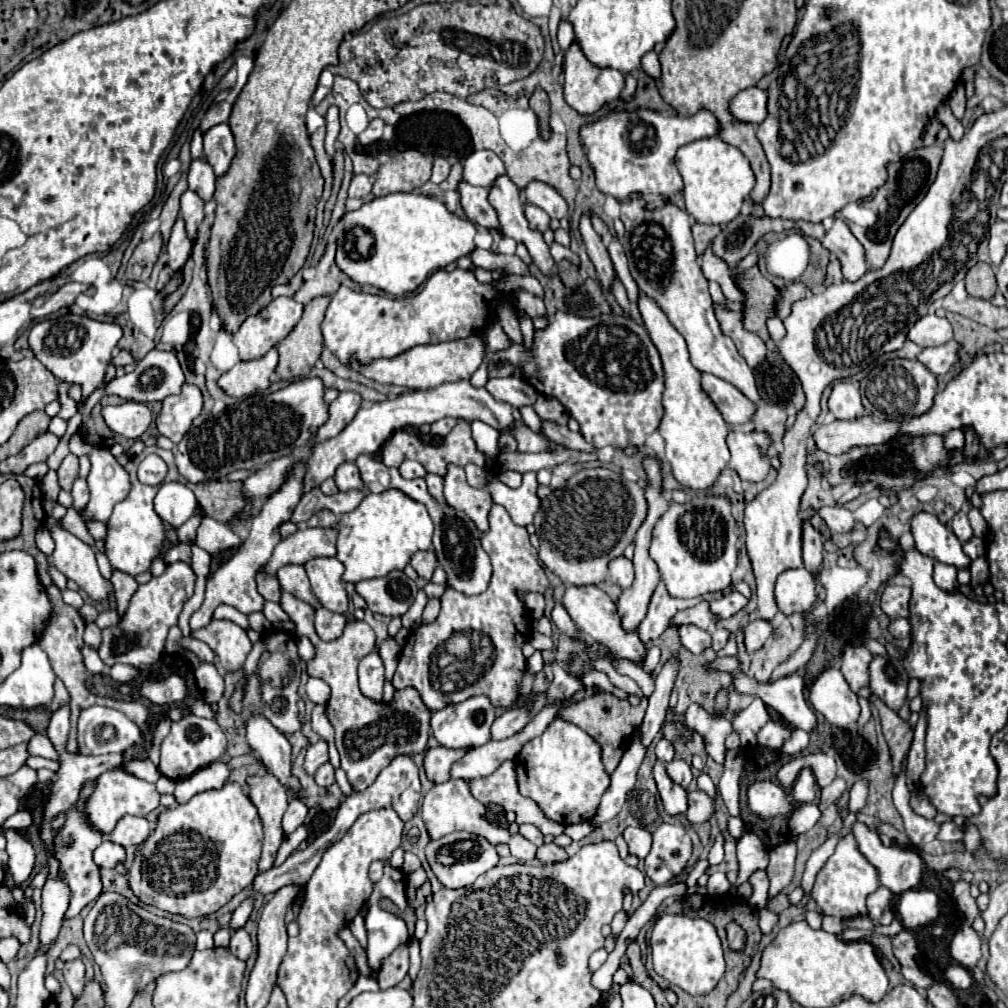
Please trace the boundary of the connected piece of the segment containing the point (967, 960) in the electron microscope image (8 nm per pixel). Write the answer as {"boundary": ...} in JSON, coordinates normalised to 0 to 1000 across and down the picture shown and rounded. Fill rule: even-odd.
{"boundary":[[[956,915],[944,929],[942,946],[950,956],[968,956],[974,950],[972,944],[972,929],[968,923]]]}

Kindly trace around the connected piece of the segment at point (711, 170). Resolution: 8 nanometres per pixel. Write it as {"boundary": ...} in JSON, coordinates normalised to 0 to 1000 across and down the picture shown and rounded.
{"boundary":[[[712,135],[677,145],[671,153],[671,167],[679,177],[681,210],[694,222],[720,222],[734,212],[734,206],[748,187],[748,171],[740,155],[716,141]]]}

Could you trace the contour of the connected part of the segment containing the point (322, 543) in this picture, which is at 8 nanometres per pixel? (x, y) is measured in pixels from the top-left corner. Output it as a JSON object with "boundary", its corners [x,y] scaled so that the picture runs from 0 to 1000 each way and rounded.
{"boundary":[[[296,524],[290,532],[276,538],[270,554],[260,563],[262,569],[274,571],[276,563],[284,560],[304,560],[310,554],[333,552],[333,524]]]}

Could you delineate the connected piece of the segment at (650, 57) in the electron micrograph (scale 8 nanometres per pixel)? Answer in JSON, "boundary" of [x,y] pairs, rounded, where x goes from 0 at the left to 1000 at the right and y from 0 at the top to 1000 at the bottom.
{"boundary":[[[643,52],[639,58],[637,58],[637,69],[647,75],[649,79],[655,79],[655,60],[653,60],[653,54],[651,52]]]}

